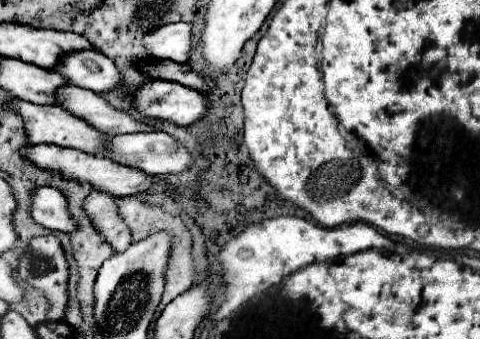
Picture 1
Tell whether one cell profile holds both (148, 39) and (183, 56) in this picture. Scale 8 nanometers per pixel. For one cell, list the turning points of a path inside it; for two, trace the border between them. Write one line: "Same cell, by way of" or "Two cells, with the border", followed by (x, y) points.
Same cell, by way of (167, 47)

